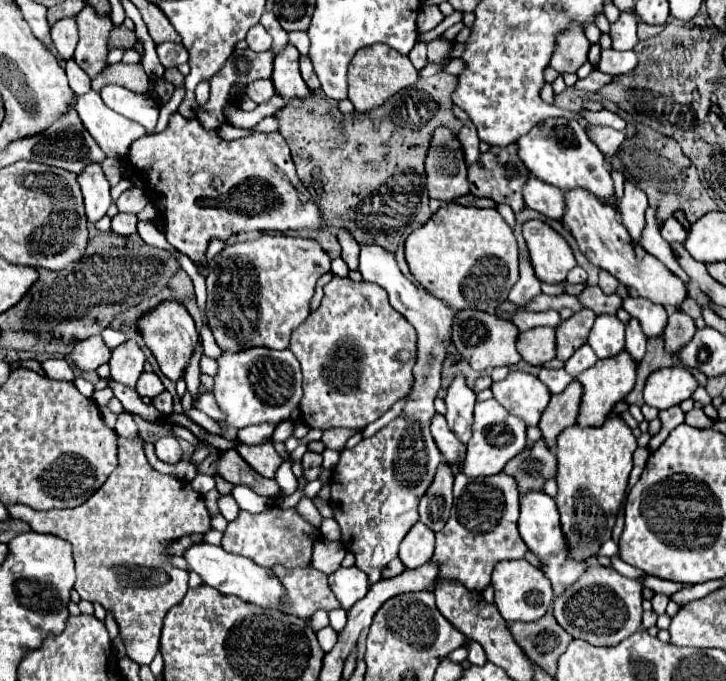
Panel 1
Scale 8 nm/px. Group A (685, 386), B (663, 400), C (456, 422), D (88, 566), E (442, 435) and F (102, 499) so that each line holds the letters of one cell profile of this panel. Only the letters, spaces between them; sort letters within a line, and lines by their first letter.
A B
C
D F
E

